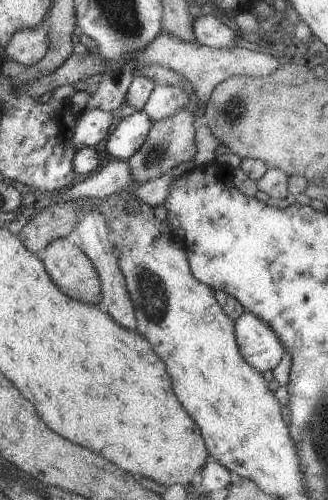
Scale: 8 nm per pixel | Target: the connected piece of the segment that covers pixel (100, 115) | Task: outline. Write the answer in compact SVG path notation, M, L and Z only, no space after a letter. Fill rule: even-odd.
M91 108L75 117L73 128L73 142L77 147L95 146L106 138L112 130L111 124L115 116L99 108Z

